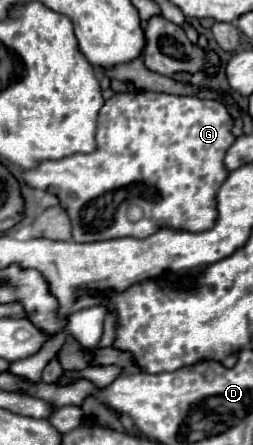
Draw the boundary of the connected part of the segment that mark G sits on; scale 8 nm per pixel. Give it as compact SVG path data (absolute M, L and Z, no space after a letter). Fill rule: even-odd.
M144 90L116 92L98 116L98 150L56 162L42 162L38 168L24 172L24 180L32 188L42 188L58 196L62 208L68 212L76 242L100 242L124 236L144 238L158 232L164 222L172 222L172 228L202 232L204 228L212 228L212 220L216 220L216 188L228 178L224 154L236 140L232 126L234 118L220 100ZM132 206L140 208L140 220L130 220Z

